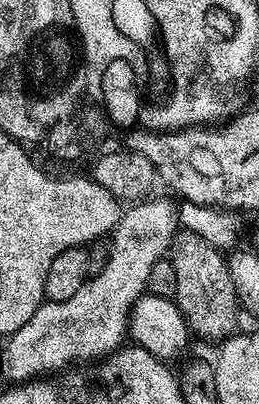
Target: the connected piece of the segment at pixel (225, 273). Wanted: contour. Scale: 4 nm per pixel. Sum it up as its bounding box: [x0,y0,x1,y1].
[170,231,238,343]

